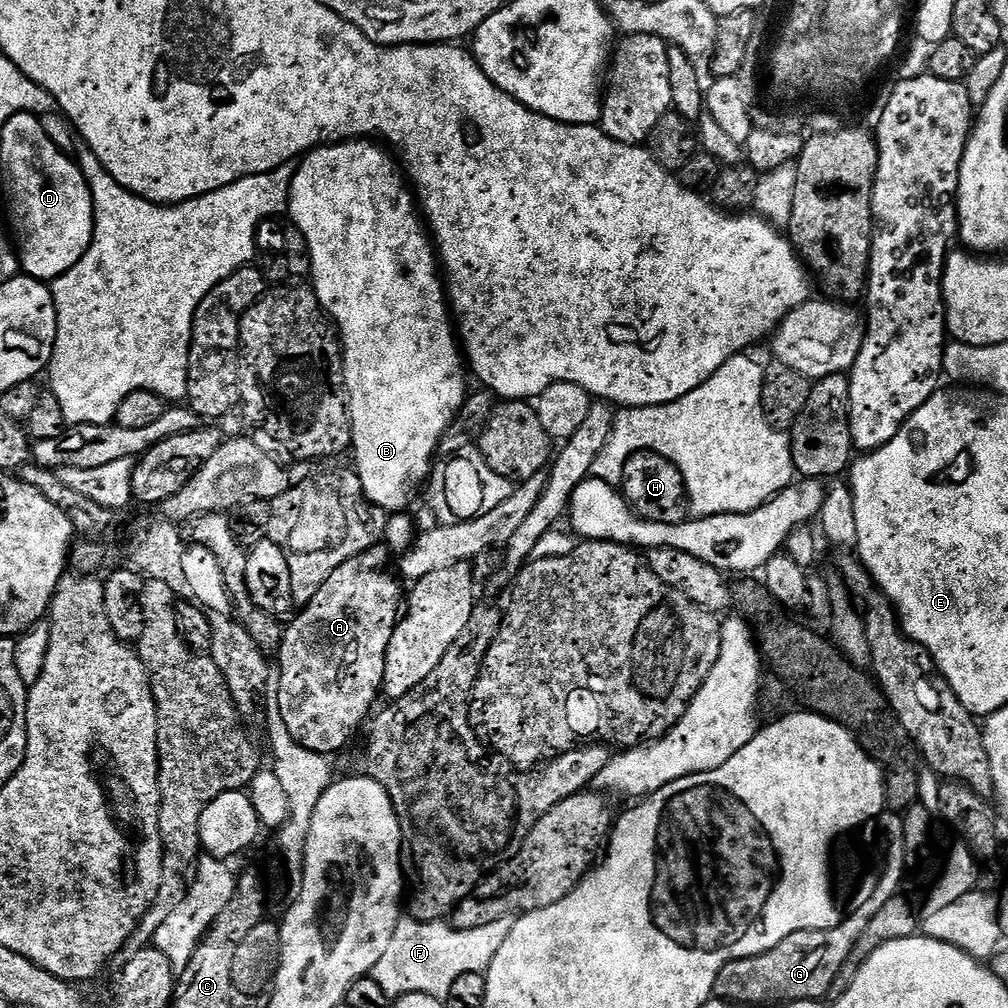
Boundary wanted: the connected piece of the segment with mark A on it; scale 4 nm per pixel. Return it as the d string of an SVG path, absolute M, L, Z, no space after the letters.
M373 546L340 564L338 570L334 570L334 574L322 582L318 594L314 594L310 603L303 605L291 617L292 625L289 623L285 627L278 649L280 689L276 692L274 707L282 714L294 743L327 758L332 756L331 752L342 751L356 727L364 719L364 723L369 719L376 692L378 696L384 687L386 654L390 640L394 638L397 621L402 615L401 581L383 572L388 564L388 556L390 552L387 547Z

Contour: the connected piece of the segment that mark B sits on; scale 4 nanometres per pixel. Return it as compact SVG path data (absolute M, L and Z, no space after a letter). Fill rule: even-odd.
M364 138L345 140L342 144L325 144L322 148L312 149L299 161L292 179L287 215L306 238L308 257L312 259L311 287L315 288L320 305L324 307L340 333L340 343L344 354L344 387L348 397L348 415L352 417L350 452L351 455L356 455L354 471L360 477L364 496L370 503L377 504L389 514L400 514L407 509L404 507L415 498L416 491L419 488L421 491L431 477L434 467L432 455L440 452L441 440L449 435L458 413L465 407L464 399L468 396L470 376L466 371L466 360L462 355L461 345L458 343L458 332L454 327L454 317L450 311L446 285L442 279L441 269L438 267L438 253L434 247L434 241L426 231L425 221L418 211L418 201L413 189L406 183L406 176L401 165L394 159L391 151L388 153L383 150L388 151L379 143L369 142Z

